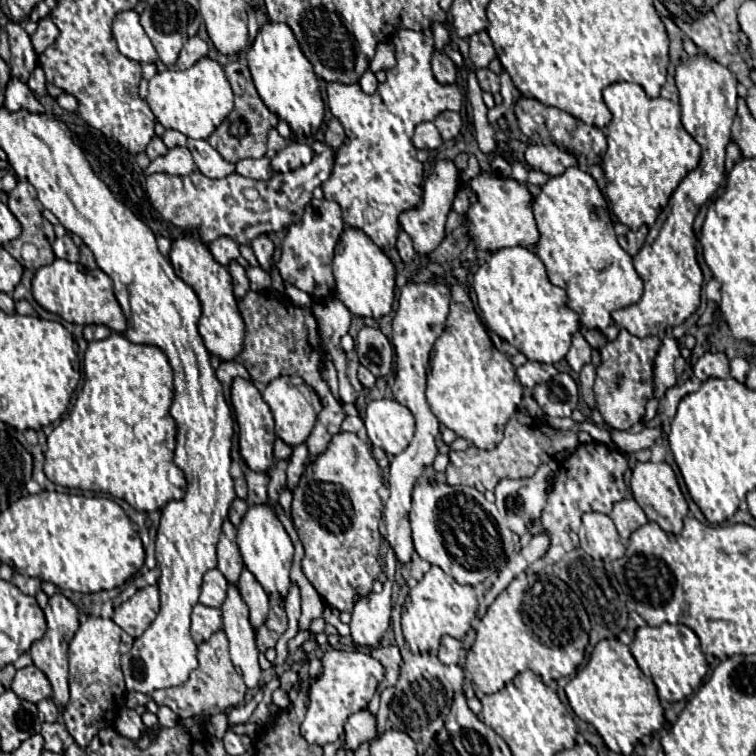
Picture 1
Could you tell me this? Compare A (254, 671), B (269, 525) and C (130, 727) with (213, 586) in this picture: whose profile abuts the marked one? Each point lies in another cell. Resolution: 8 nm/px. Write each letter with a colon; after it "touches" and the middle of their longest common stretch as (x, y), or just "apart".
A: touches (226, 597)
B: apart
C: apart

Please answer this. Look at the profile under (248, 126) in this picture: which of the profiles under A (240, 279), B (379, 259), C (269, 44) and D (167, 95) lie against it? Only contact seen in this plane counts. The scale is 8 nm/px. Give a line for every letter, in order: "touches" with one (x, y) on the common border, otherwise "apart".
A: apart
B: apart
C: touches (257, 90)
D: touches (233, 102)

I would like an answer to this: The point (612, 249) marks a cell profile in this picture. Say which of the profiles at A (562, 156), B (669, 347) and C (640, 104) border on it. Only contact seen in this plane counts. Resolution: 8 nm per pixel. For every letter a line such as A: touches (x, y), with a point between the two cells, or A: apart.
A: touches (565, 171)
B: apart
C: touches (608, 203)

